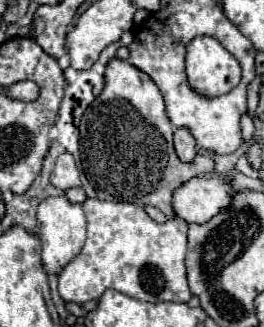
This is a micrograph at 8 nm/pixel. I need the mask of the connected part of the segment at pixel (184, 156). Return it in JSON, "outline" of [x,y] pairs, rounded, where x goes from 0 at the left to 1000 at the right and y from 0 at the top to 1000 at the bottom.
{"outline":[[[682,391],[659,404],[659,453],[689,495],[727,495],[742,477],[742,434],[705,391]]]}

